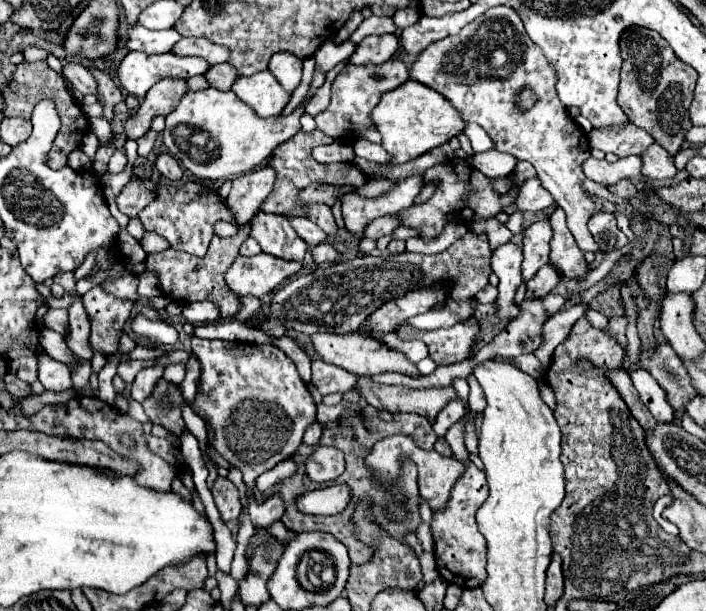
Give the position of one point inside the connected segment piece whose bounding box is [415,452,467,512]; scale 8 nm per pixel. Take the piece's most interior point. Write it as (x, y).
(437, 475)

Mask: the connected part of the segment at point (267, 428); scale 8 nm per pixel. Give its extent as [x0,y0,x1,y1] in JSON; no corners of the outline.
[191,338,317,486]

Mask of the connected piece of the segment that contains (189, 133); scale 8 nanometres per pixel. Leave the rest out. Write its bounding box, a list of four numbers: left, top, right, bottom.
[163,88,303,180]

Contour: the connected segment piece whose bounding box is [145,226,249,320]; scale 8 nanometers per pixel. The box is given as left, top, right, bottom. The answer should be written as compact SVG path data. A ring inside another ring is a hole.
M243 226L239 230L239 234L233 236L233 238L215 236L203 258L185 254L185 252L177 252L177 250L171 250L171 248L167 248L163 252L157 252L157 254L149 254L147 260L145 260L145 270L153 272L157 276L159 286L163 290L163 296L167 296L171 302L191 304L191 302L209 300L219 308L223 320L231 320L241 310L239 308L241 306L241 296L235 294L233 290L229 290L229 286L225 282L225 272L231 268L231 264L239 256L239 246L247 236L249 236L247 226Z

